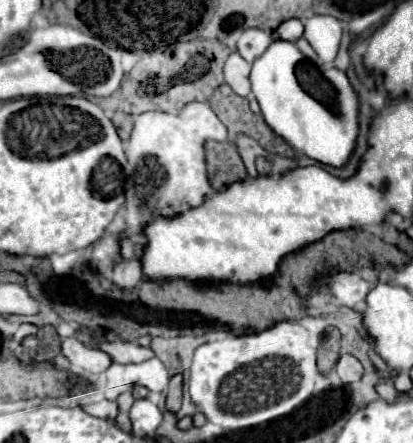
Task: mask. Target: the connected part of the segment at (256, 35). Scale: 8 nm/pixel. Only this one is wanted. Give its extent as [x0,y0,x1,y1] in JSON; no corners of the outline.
[237,28,273,62]

